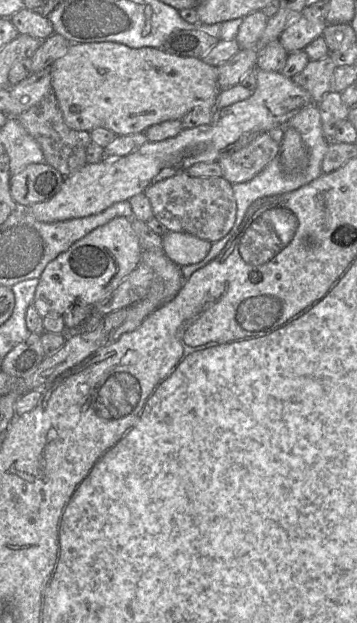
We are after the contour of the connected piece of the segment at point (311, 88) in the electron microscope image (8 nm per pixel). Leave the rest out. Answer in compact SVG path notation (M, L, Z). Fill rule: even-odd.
M327 55L320 60L309 61L303 71L291 79L305 89L310 94L312 103L317 105L331 91L332 76L335 69L336 65L332 58Z

